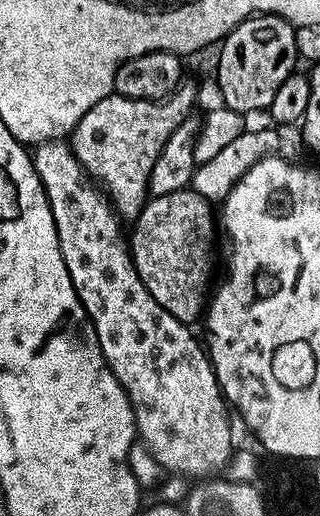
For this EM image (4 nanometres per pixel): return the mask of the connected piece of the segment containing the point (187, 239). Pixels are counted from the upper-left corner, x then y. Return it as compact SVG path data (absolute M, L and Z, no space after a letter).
M186 187L171 191L171 195L150 196L136 221L132 222L133 234L130 232L127 237L135 271L139 279L143 279L147 291L151 291L155 303L186 323L193 323L196 317L198 320L207 305L207 294L211 289L209 276L213 273L213 225L215 229L215 209L210 200L192 187Z

